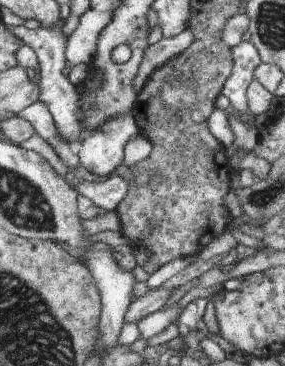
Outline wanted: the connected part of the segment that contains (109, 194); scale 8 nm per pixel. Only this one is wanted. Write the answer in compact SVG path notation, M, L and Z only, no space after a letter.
M115 174L104 183L81 180L77 183L76 189L83 196L97 201L104 211L116 211L129 195L131 185L121 175Z

